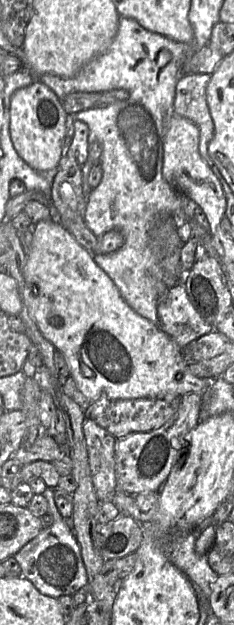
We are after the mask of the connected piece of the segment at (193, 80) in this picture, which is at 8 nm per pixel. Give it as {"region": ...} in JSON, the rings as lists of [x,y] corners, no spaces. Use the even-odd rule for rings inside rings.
{"region":[[[210,74],[181,75],[176,83],[174,113],[195,123],[199,129],[199,152],[203,160],[213,164],[208,146],[214,136],[214,122],[207,103]]]}

